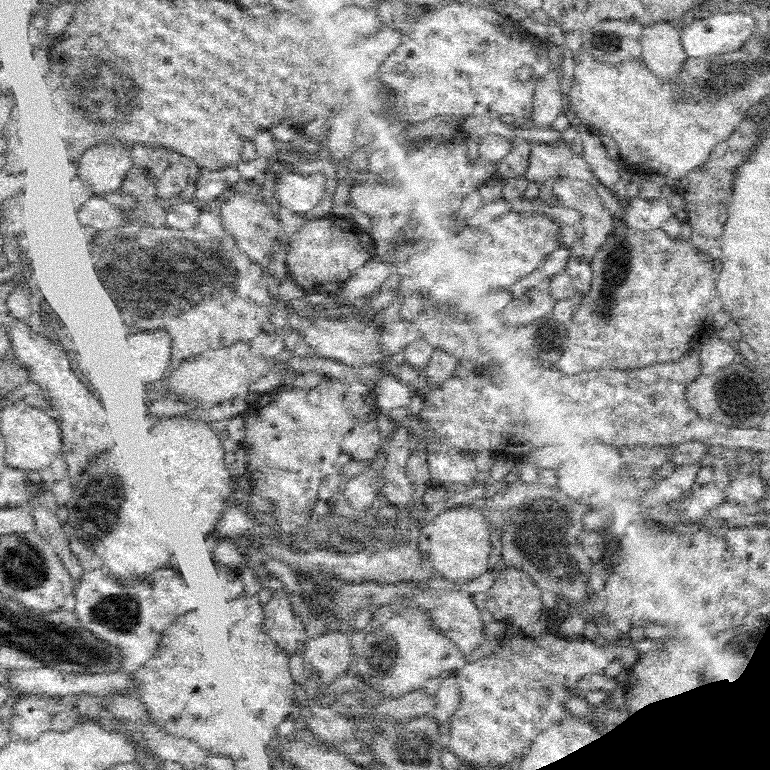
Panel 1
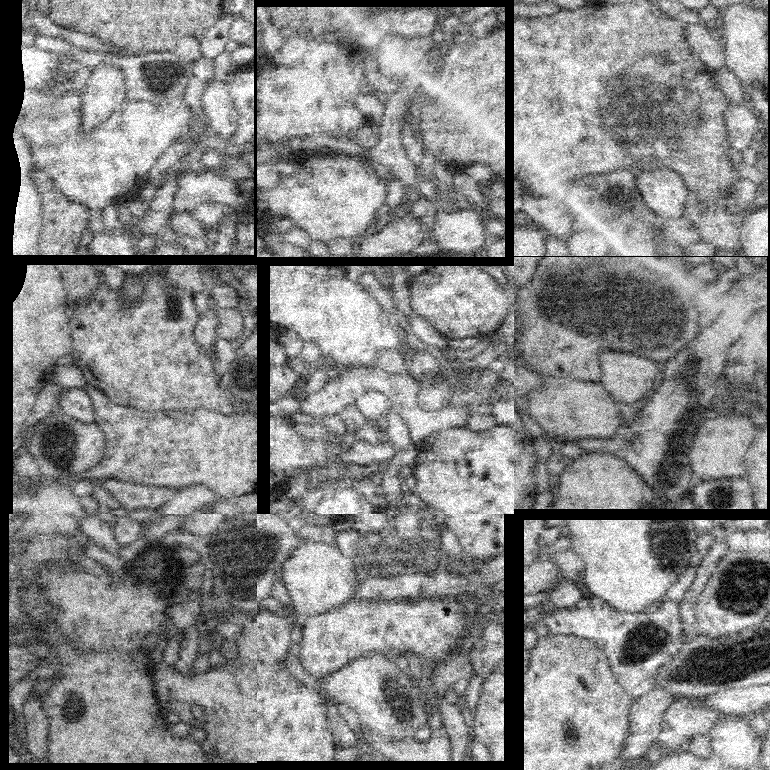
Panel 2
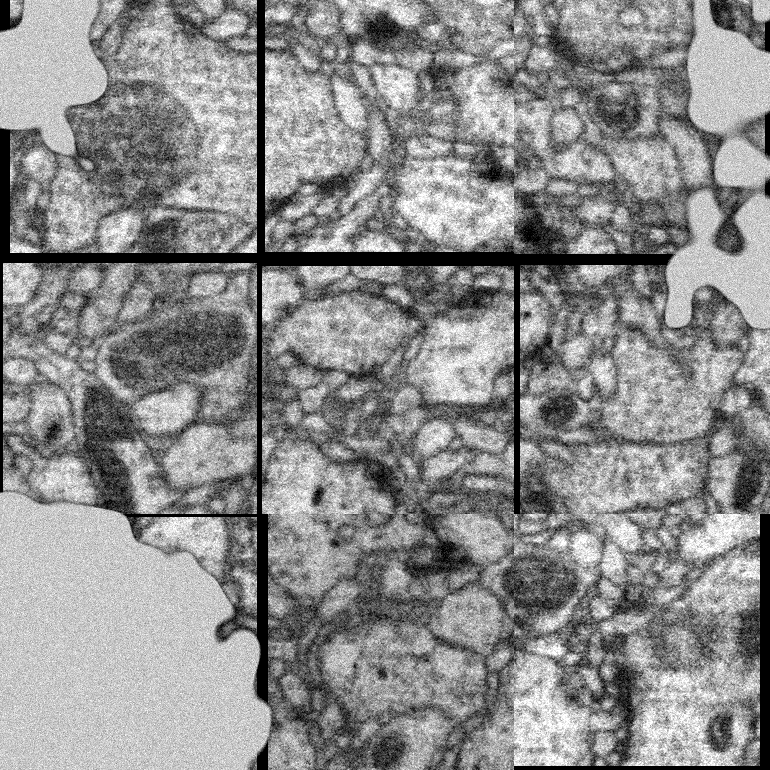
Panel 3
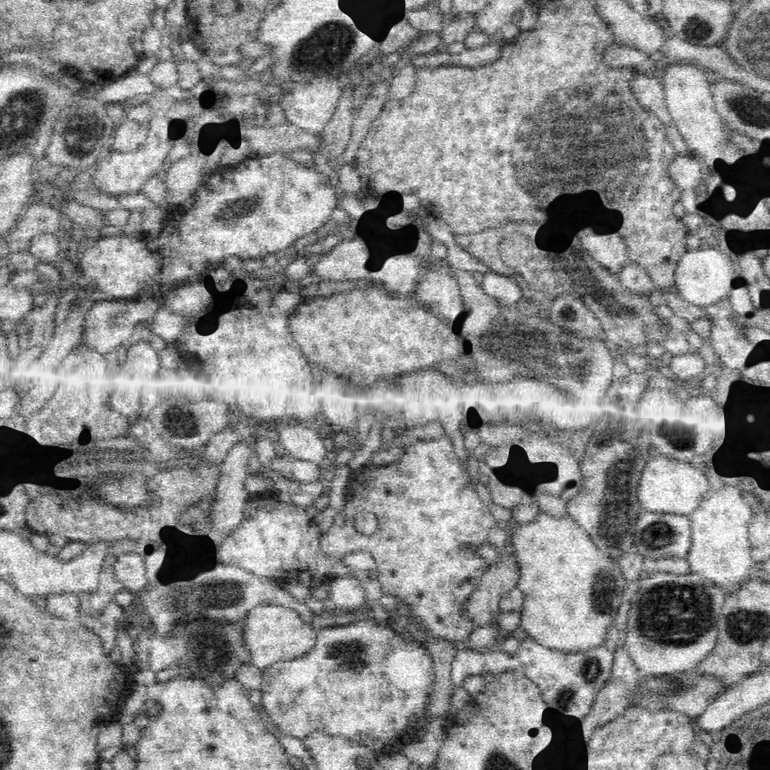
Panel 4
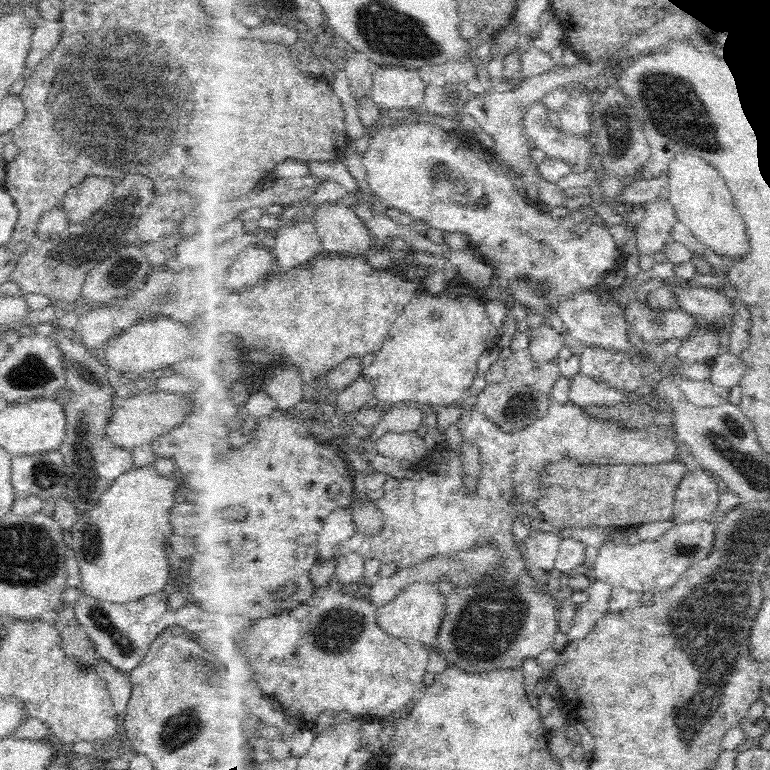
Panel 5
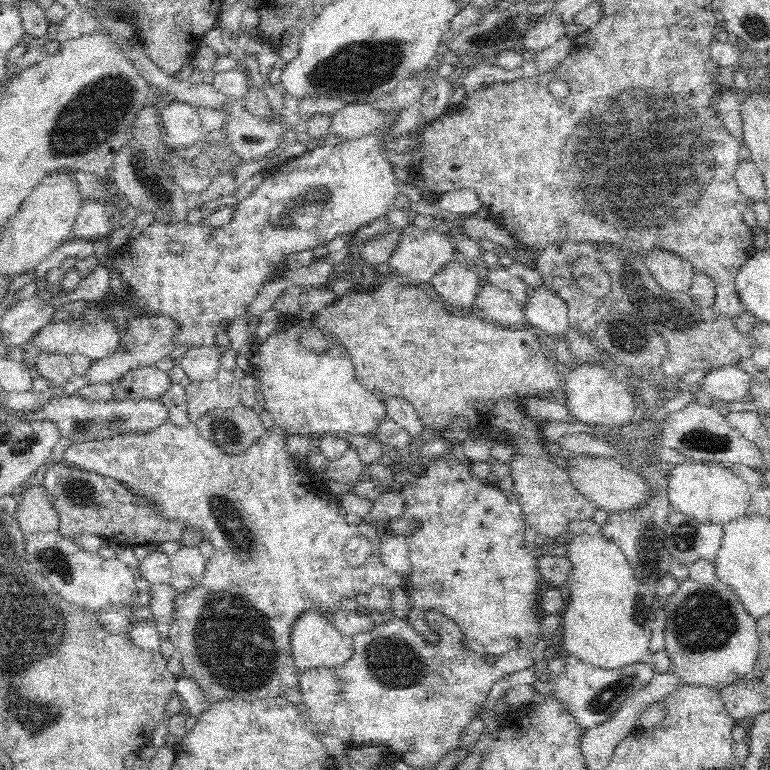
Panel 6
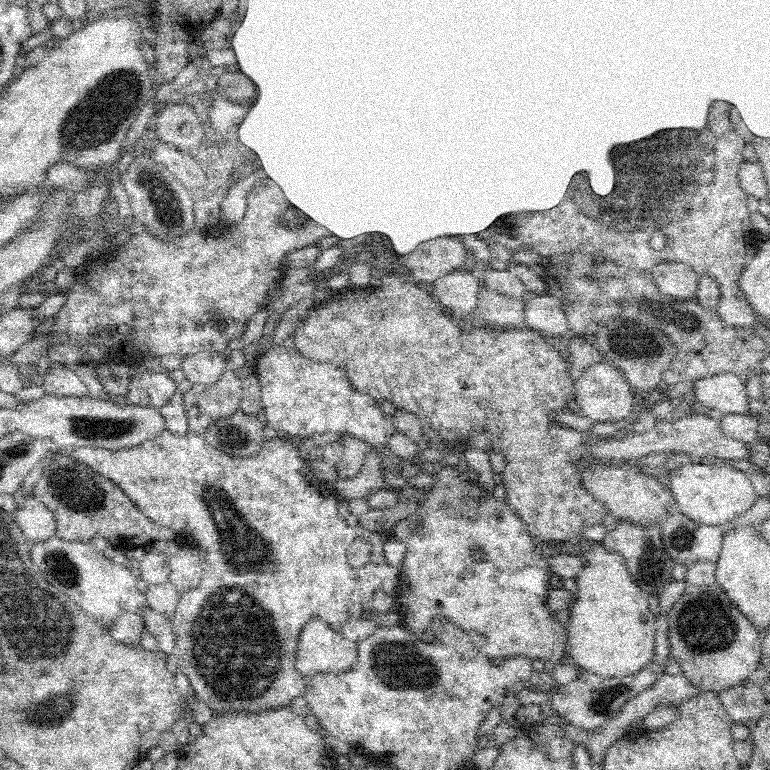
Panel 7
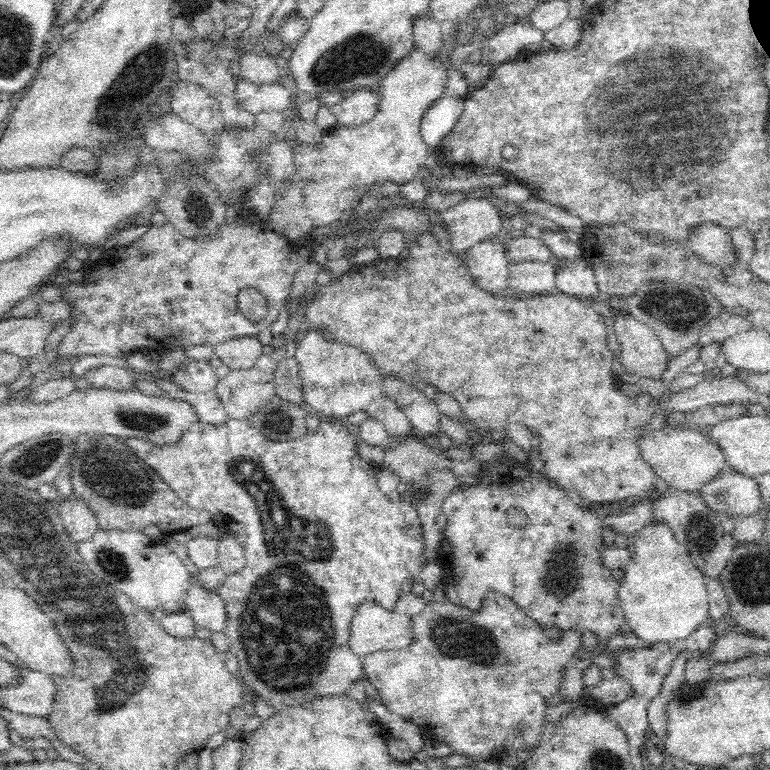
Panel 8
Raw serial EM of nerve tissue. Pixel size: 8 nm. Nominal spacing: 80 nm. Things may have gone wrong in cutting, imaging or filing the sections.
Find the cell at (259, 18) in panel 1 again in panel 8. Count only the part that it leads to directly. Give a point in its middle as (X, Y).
(664, 93)

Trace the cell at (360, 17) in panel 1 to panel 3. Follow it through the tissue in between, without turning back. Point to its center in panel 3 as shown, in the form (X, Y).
(398, 85)

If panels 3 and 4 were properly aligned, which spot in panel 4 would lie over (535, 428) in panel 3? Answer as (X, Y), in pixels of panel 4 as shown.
(199, 432)

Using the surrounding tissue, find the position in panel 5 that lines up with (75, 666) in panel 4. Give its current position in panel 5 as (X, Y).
(617, 651)

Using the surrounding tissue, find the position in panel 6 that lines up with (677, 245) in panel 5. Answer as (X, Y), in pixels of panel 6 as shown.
(73, 252)

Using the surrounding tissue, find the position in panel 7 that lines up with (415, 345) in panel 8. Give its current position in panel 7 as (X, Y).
(381, 374)

